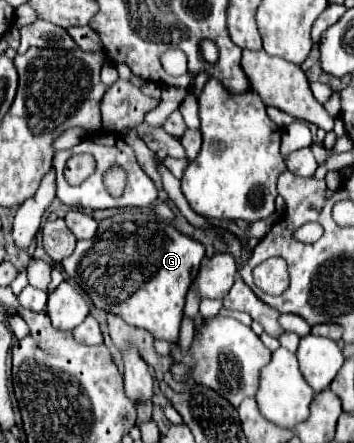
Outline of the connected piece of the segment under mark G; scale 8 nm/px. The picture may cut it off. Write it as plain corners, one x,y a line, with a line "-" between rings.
126,210
112,218
102,220
98,224
96,236
92,236
90,240
80,240
72,256
62,260
62,266
66,274
80,288
84,288
84,292
92,298
96,308
116,314
132,326
148,330
156,340
166,340
170,344
176,344
186,294
200,268
204,254
206,254
204,246
198,240
178,232
172,224
152,214
144,214
140,210

